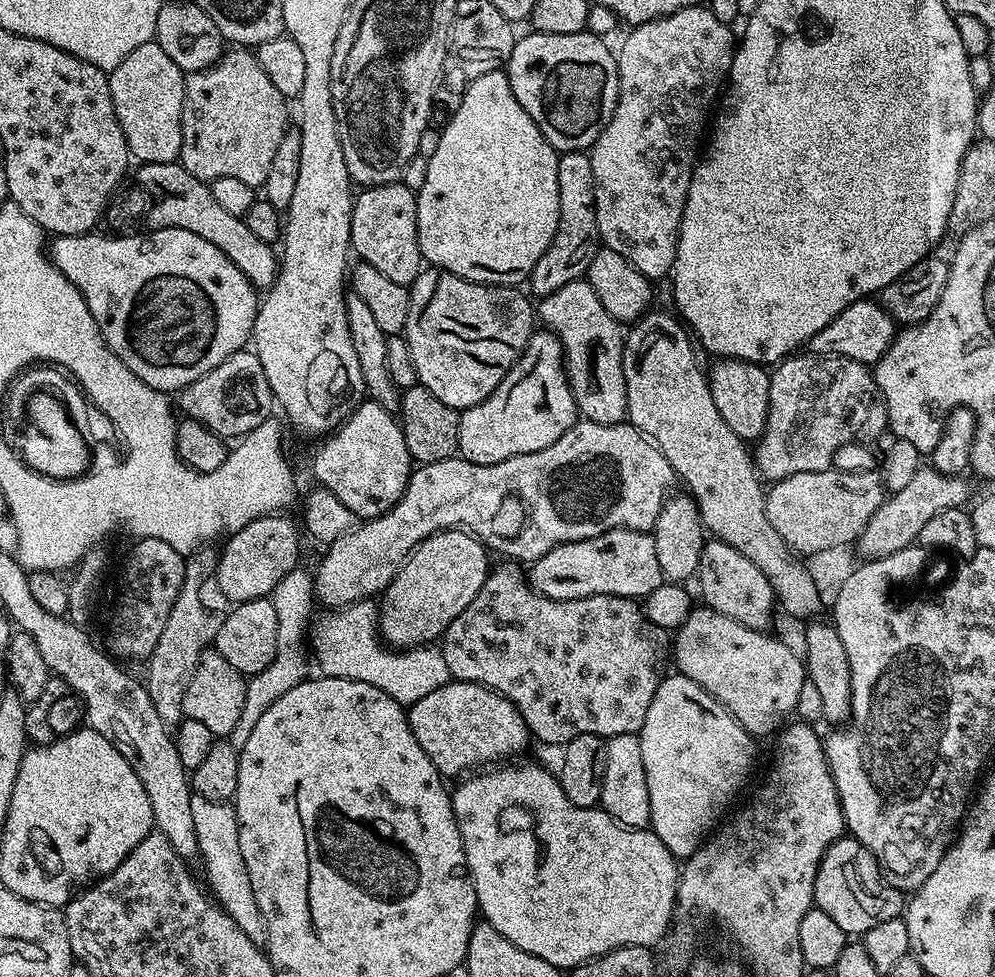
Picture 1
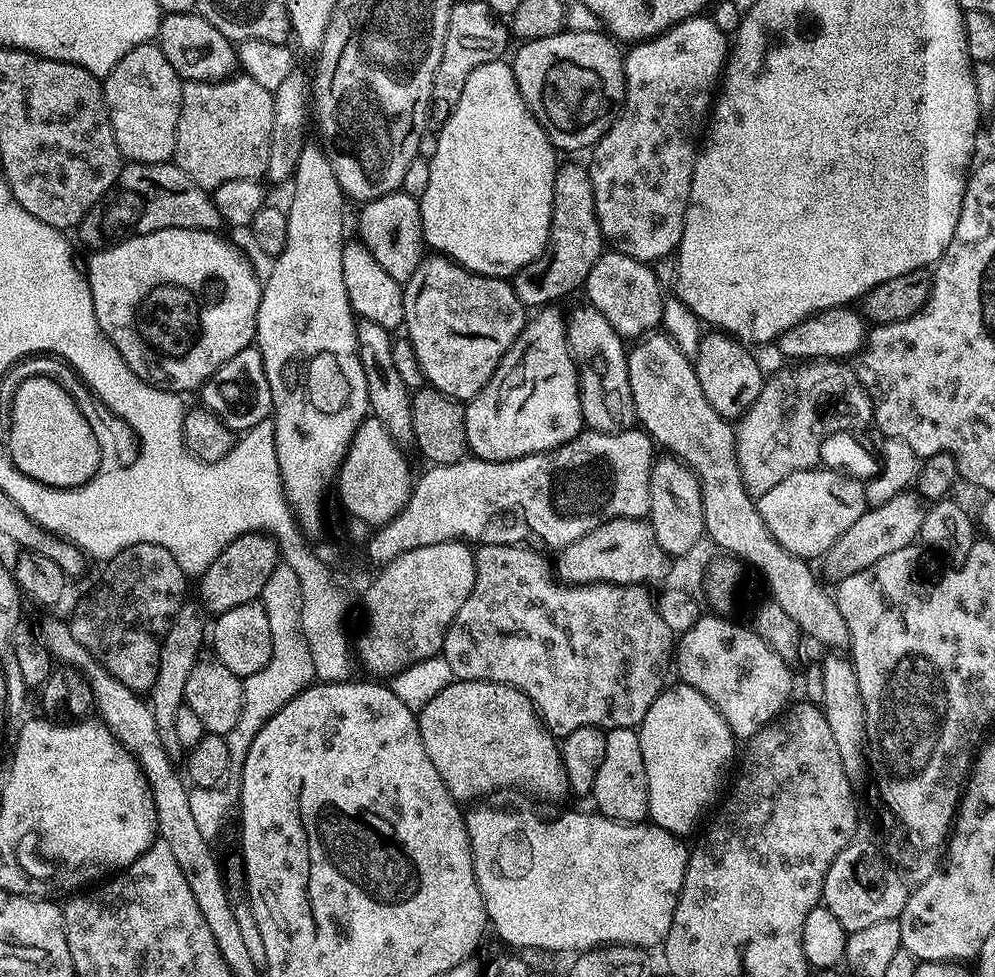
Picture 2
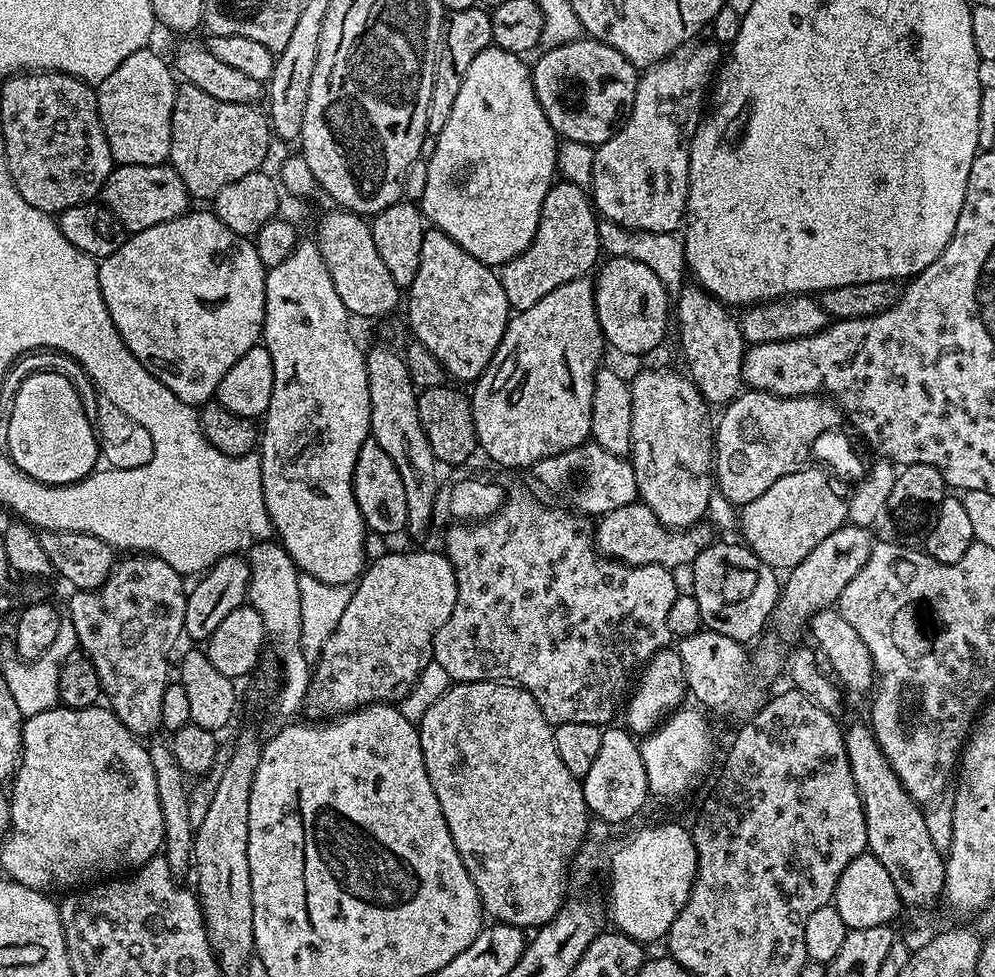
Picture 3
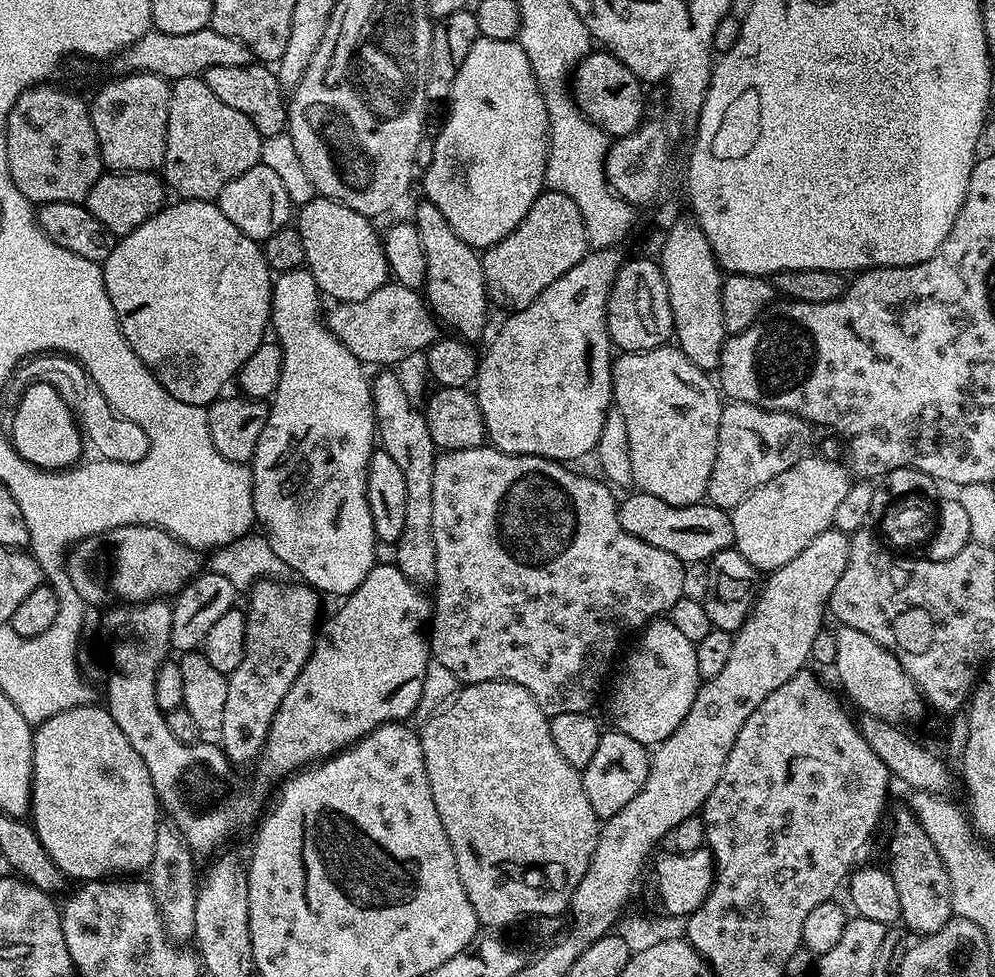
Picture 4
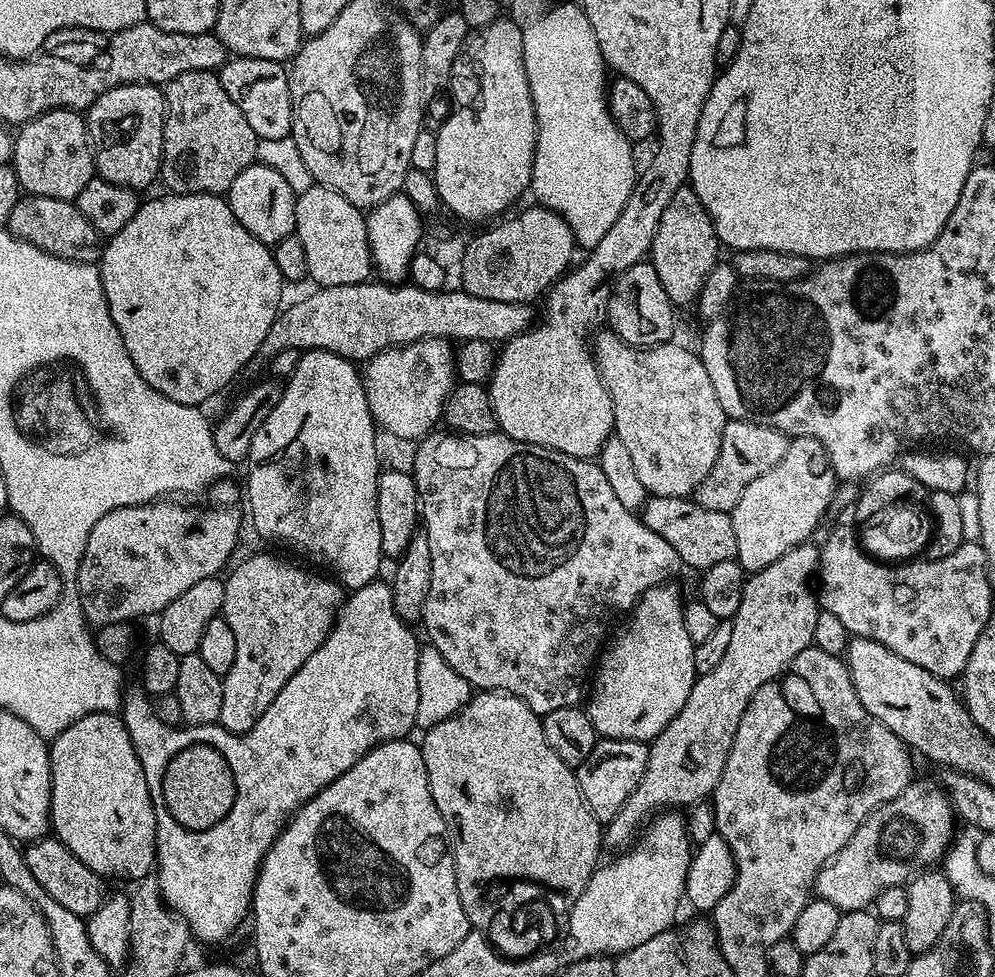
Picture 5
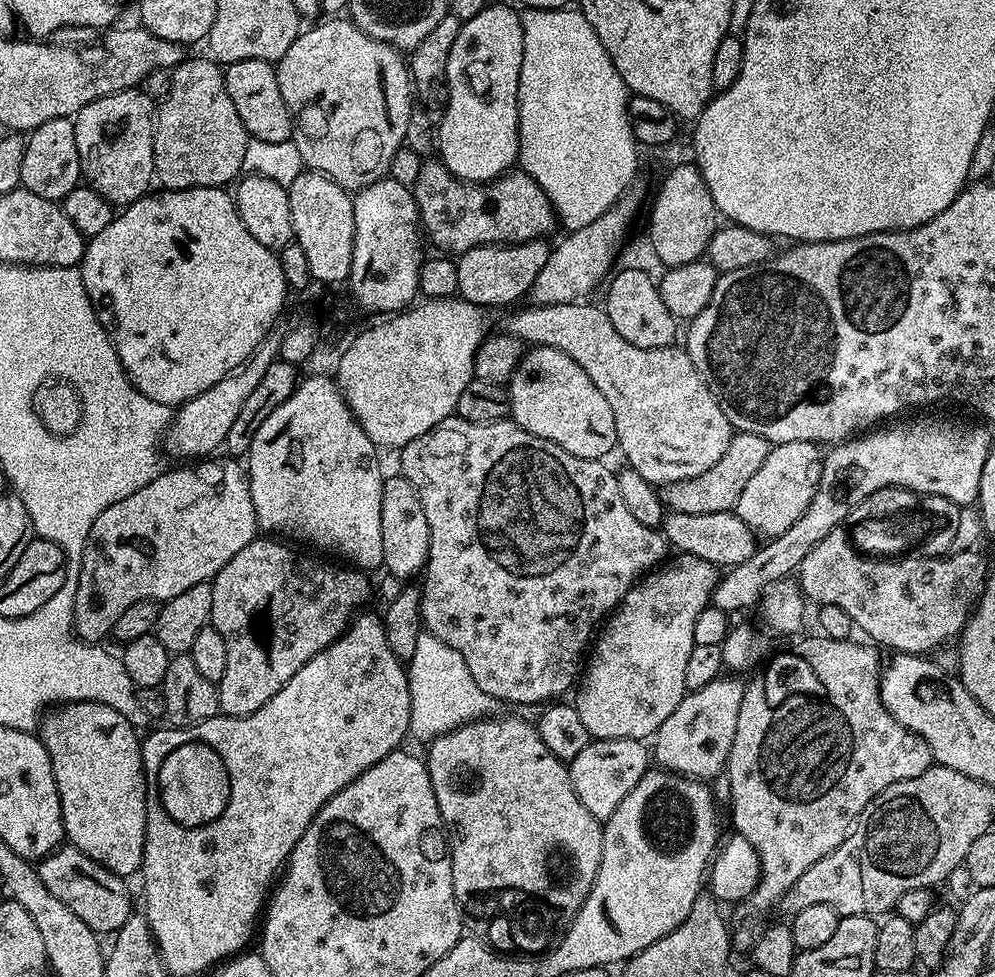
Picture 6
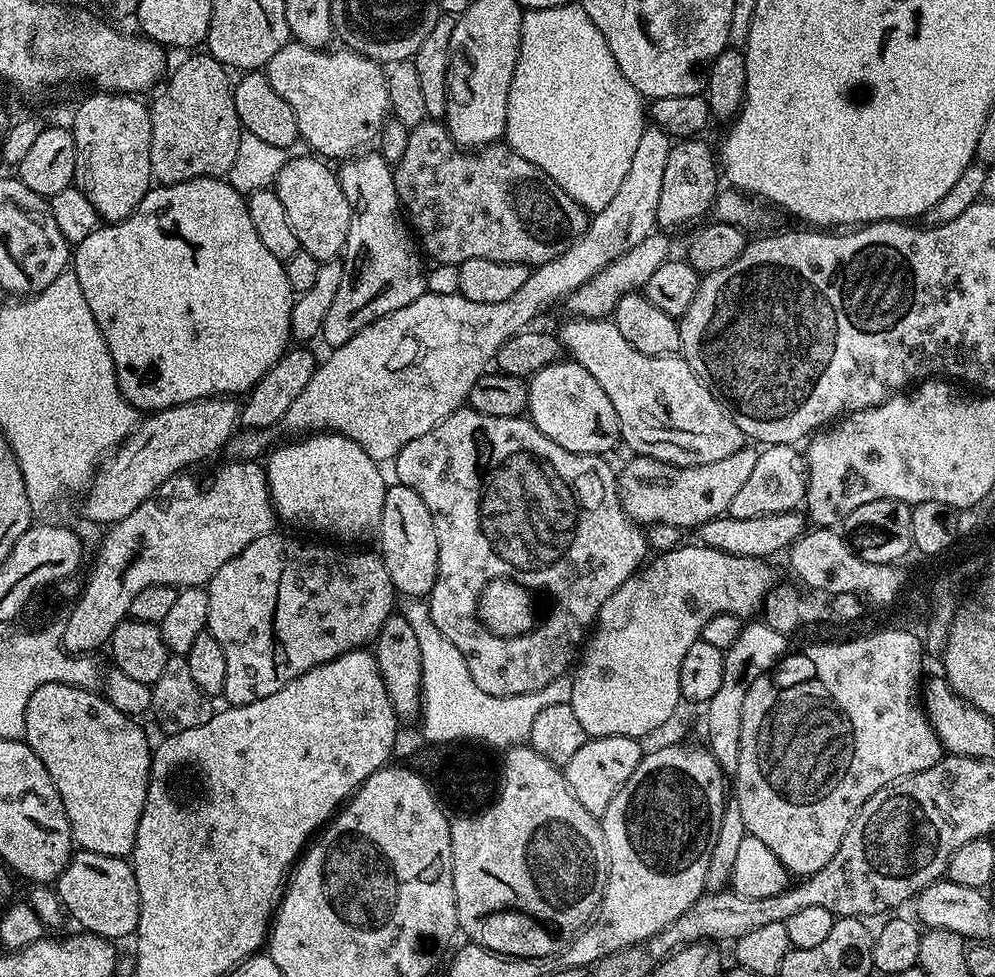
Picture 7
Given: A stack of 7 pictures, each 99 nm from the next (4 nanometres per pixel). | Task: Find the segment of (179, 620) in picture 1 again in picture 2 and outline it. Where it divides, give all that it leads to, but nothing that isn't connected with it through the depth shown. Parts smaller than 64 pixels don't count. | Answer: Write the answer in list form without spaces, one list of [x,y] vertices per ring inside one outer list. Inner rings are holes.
[[[188,610],[180,611],[172,621],[170,630],[164,636],[160,646],[160,665],[158,674],[151,692],[147,693],[146,701],[152,709],[154,725],[157,726],[158,742],[161,743],[165,756],[173,762],[181,759],[182,749],[178,742],[178,734],[174,730],[174,717],[184,705],[184,691],[186,678],[190,678],[190,670],[194,670],[198,657],[201,655],[200,647],[206,644],[206,624],[196,616],[191,616]]]

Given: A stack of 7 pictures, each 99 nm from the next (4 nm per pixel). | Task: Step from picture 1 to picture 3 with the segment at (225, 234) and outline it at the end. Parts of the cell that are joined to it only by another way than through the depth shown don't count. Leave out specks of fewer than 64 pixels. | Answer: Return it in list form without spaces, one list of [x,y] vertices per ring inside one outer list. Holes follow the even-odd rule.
[[[168,162],[154,166],[116,164],[112,173],[106,178],[99,199],[104,207],[112,211],[114,218],[122,222],[125,233],[128,234],[150,230],[150,226],[158,226],[158,222],[170,222],[183,216],[190,208],[190,197],[186,186]]]

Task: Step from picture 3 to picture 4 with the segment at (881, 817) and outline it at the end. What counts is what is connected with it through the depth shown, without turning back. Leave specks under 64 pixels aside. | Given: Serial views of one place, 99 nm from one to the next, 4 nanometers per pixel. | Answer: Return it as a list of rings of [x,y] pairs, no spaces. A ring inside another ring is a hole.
[[[902,806],[892,816],[892,841],[888,844],[888,856],[892,859],[890,871],[898,890],[903,927],[909,933],[917,932],[915,935],[920,938],[942,930],[942,926],[946,926],[946,922],[954,916],[950,878],[926,831],[907,807]]]

